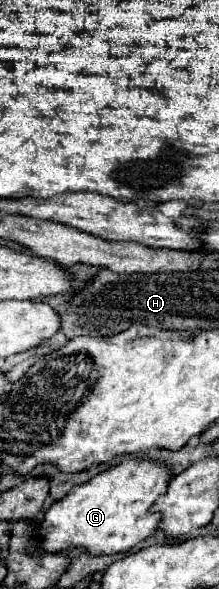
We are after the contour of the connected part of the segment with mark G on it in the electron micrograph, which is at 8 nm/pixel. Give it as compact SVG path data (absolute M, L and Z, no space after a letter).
M125 459L109 467L47 509L39 525L41 549L59 553L71 547L85 547L91 555L111 555L139 545L161 523L161 515L151 511L151 507L167 491L171 479L171 467L151 459Z

